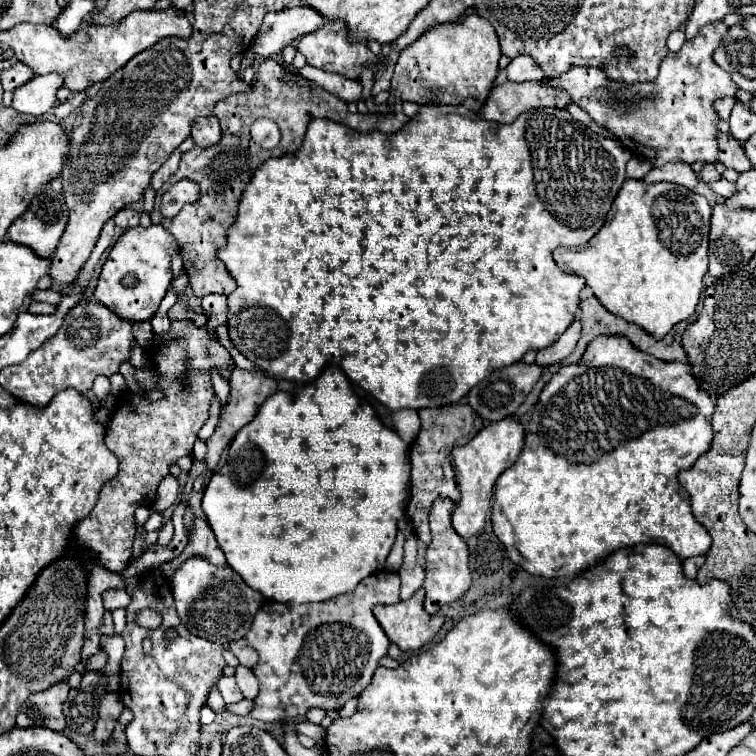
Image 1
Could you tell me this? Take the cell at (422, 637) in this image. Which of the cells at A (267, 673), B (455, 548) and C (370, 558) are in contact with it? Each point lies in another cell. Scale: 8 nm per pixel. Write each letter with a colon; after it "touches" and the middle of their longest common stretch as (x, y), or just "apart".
A: touches (377, 619)
B: touches (423, 604)
C: apart

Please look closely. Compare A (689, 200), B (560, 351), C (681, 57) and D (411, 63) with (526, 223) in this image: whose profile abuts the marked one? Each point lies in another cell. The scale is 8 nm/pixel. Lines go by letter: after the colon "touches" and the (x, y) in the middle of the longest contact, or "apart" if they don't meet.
A: touches (585, 242)
B: touches (560, 337)
C: touches (623, 145)
D: touches (430, 103)

